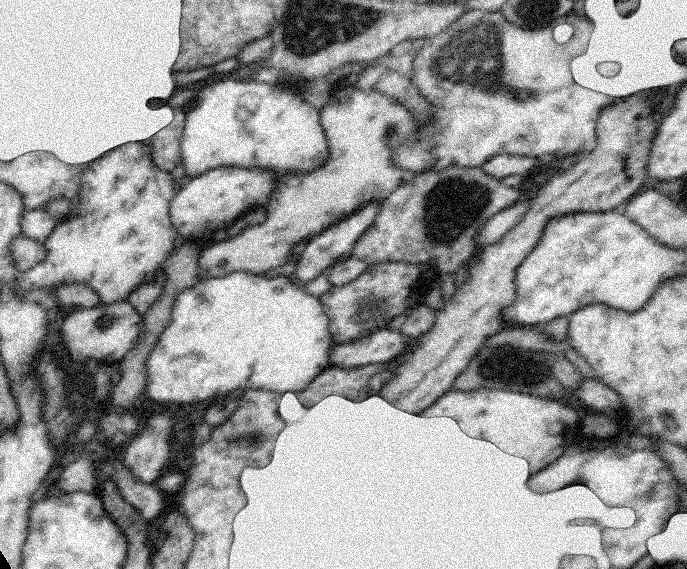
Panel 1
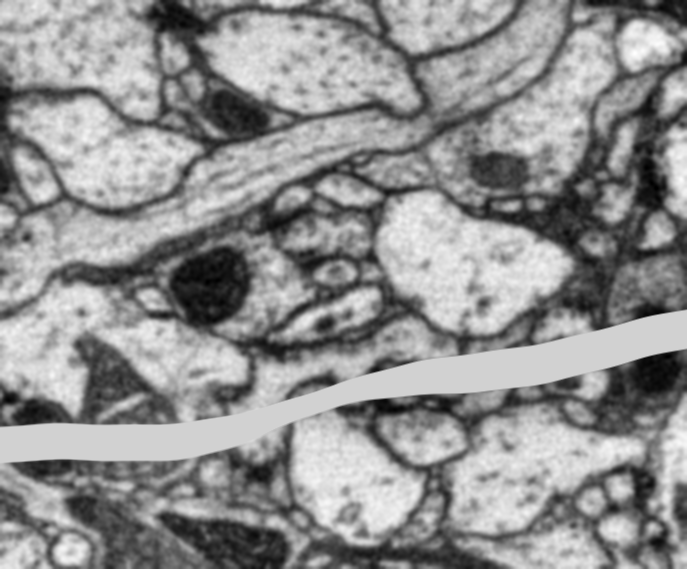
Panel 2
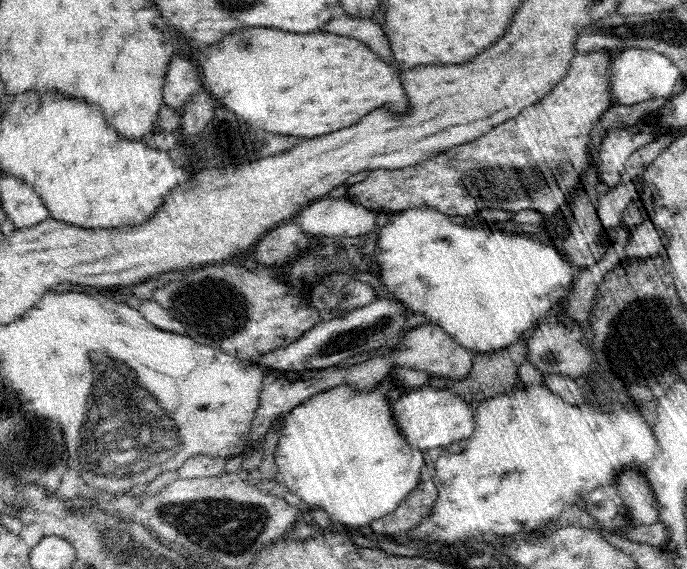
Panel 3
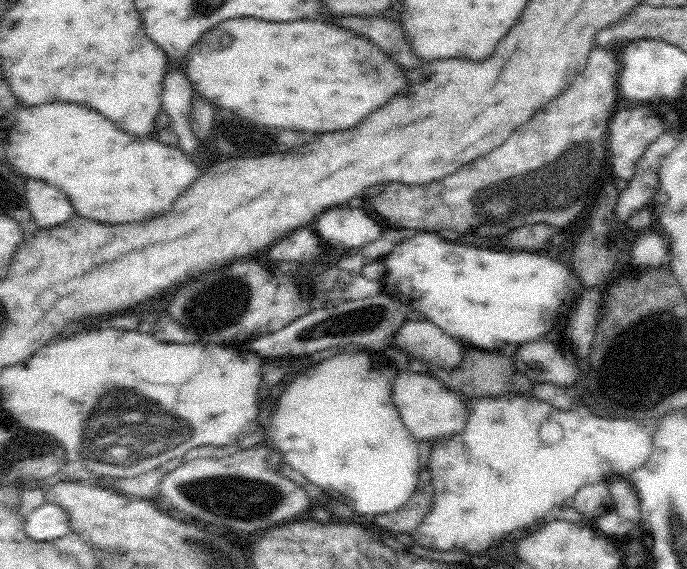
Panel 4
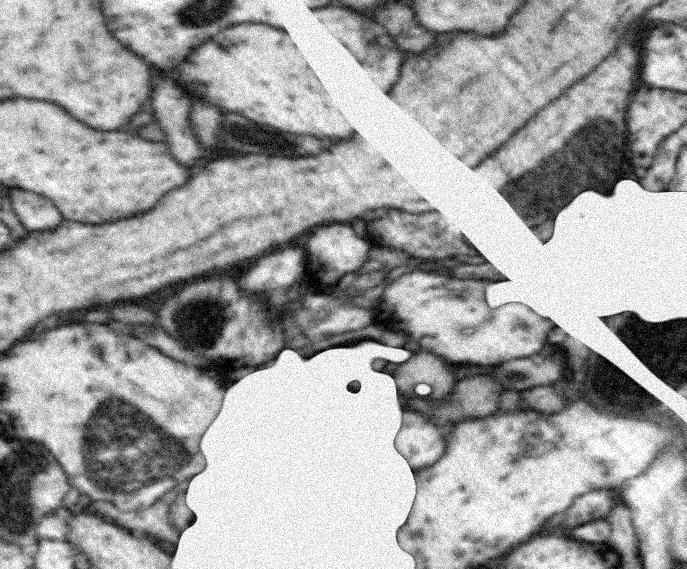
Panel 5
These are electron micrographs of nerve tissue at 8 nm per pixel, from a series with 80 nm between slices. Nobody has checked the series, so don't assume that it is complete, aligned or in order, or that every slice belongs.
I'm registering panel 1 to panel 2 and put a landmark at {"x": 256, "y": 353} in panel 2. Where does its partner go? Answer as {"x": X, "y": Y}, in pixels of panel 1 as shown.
{"x": 387, "y": 180}

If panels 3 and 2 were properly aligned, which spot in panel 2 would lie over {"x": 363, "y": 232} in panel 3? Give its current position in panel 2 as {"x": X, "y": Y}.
{"x": 369, "y": 210}

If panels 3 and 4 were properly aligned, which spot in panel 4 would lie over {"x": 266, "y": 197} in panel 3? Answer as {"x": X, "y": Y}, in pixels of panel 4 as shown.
{"x": 286, "y": 194}

